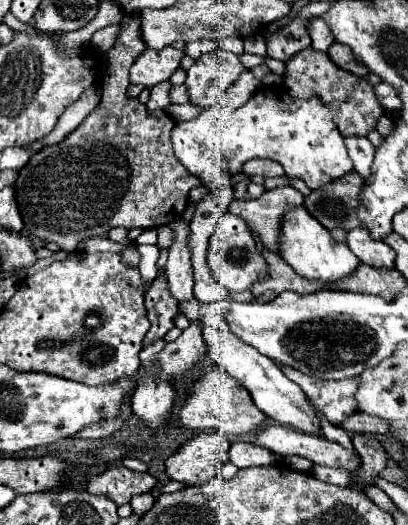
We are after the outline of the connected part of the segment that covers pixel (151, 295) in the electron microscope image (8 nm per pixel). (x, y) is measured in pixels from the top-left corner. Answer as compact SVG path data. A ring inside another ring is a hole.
M158 275L150 289L144 295L146 301L146 311L148 311L148 319L152 323L144 345L152 343L154 339L162 339L166 335L166 331L170 331L174 327L174 317L178 313L178 301L172 297L170 289L168 289L168 281L166 277Z

